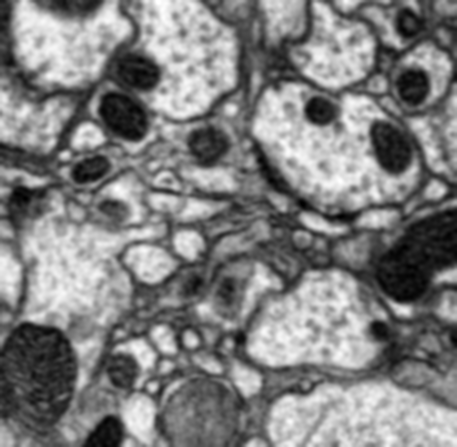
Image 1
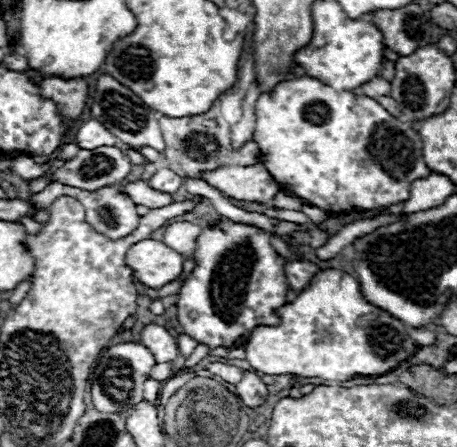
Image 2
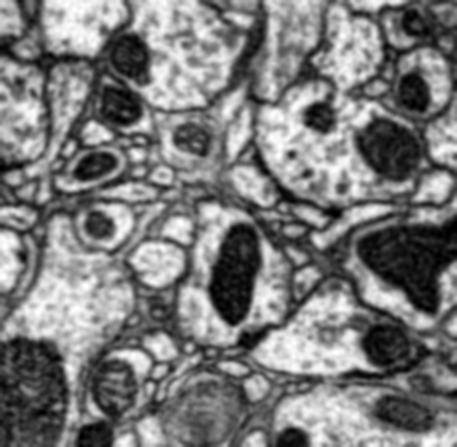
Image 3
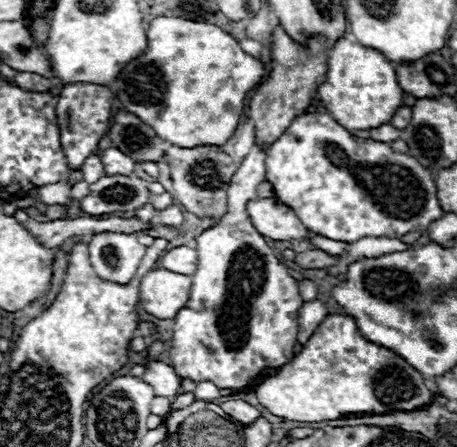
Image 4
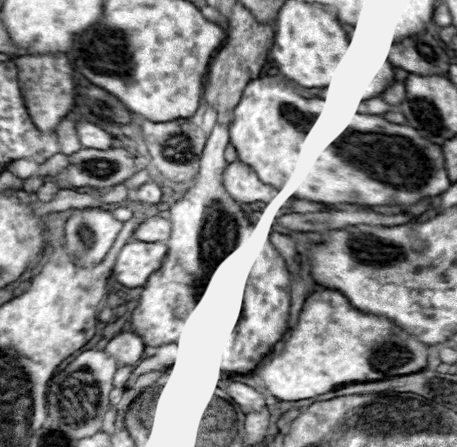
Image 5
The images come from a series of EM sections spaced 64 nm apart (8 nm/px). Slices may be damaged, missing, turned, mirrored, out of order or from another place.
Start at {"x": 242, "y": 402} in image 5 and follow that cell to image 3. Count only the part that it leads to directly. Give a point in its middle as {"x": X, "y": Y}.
{"x": 237, "y": 369}

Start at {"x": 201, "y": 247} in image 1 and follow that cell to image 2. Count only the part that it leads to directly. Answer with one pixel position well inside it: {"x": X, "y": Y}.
{"x": 182, "y": 237}

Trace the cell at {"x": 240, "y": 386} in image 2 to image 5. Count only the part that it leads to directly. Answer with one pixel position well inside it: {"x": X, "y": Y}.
{"x": 257, "y": 426}

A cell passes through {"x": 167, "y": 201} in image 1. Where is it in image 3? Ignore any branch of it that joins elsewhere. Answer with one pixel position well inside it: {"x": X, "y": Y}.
{"x": 130, "y": 192}

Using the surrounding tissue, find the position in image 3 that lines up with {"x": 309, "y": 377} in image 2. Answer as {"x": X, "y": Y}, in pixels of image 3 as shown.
{"x": 309, "y": 371}

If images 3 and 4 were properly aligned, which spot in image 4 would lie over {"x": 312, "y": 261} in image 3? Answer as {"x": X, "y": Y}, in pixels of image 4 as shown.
{"x": 319, "y": 292}

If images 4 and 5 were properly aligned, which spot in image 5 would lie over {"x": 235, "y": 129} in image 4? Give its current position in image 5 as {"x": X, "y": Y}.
{"x": 201, "y": 99}

